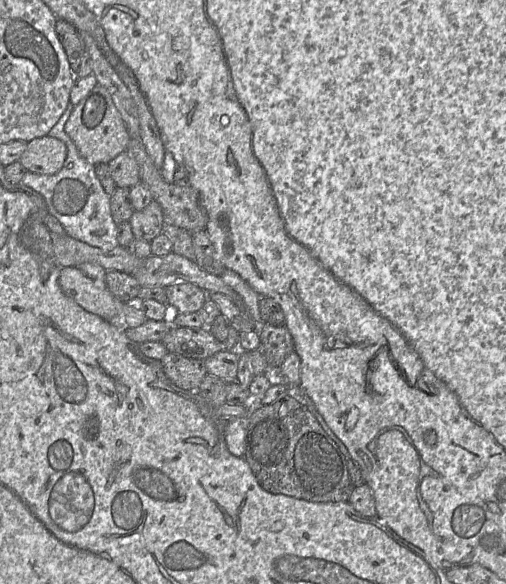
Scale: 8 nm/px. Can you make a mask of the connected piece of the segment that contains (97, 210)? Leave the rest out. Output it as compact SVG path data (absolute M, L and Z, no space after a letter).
M69 102L65 112L48 133L48 136L61 140L67 147L67 156L61 170L53 175L41 175L26 171L21 179L21 184L43 197L49 214L60 222L69 236L103 251L110 251L119 246L117 224L111 215L110 196L104 191L95 174L95 165L86 161L79 154L64 129L74 106Z

